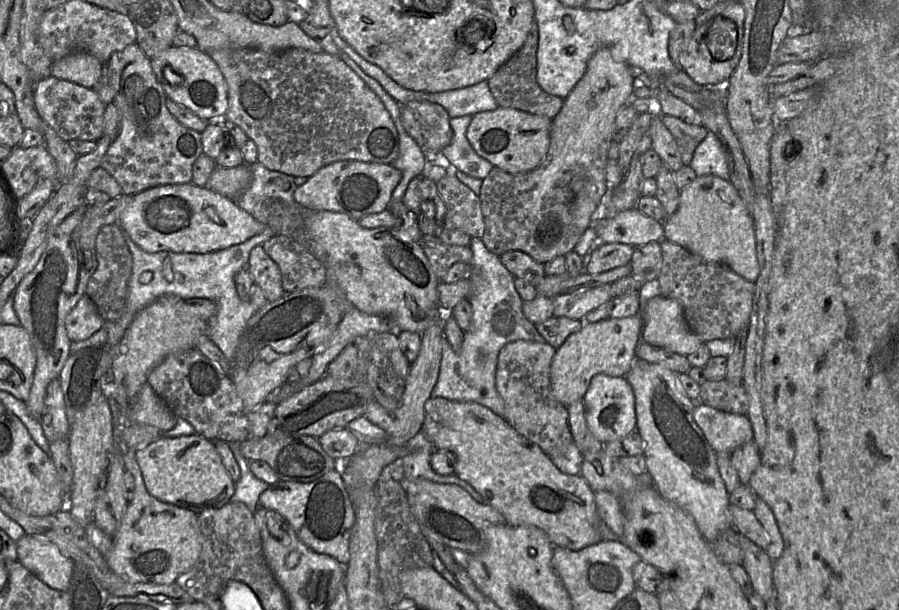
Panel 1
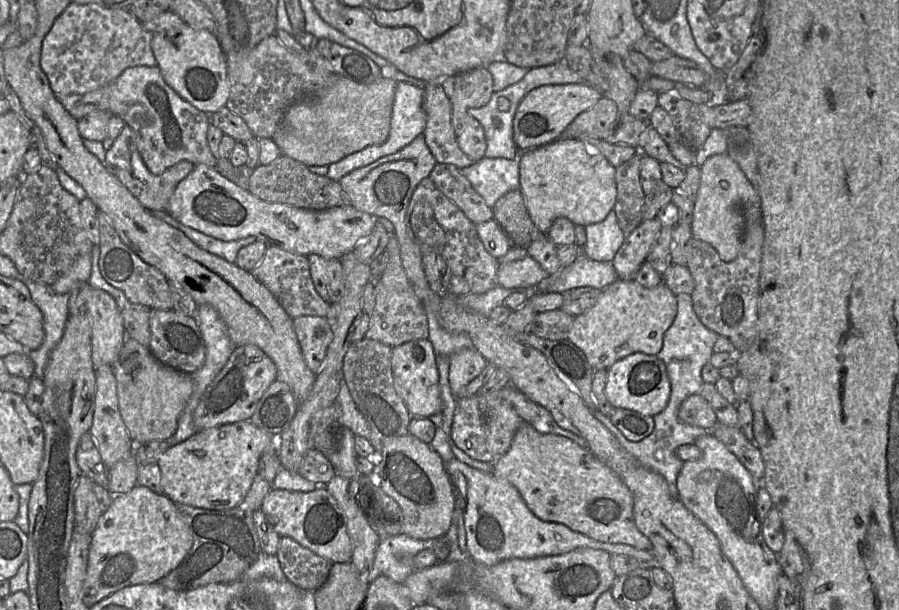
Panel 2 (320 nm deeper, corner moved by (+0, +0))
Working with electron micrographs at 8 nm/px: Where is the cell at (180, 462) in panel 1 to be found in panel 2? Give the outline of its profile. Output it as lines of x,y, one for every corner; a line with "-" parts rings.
250,421
199,430
187,440
170,446
158,459
164,495
175,504
230,510
243,502
258,474
262,453
275,443
272,434

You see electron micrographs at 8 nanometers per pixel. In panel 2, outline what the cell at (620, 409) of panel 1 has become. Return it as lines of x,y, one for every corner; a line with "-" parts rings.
635,352
618,360
607,370
605,395
613,407
633,410
648,416
655,416
665,408
671,385
665,364
656,355

